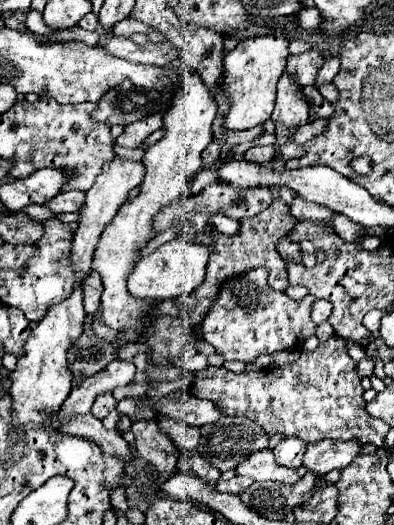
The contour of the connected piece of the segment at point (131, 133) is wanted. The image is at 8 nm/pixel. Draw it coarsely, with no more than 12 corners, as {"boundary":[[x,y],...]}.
{"boundary":[[162,116],[128,124],[116,138],[124,148],[142,148],[162,128]]}

